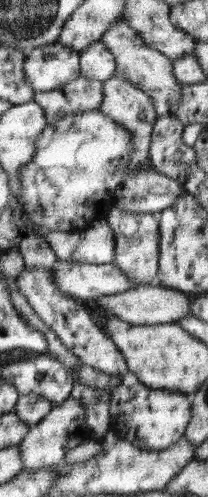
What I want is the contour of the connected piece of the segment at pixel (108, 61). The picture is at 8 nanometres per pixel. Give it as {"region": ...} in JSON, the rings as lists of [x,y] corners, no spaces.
{"region":[[[102,41],[89,44],[79,55],[81,75],[89,79],[104,82],[115,75],[114,55]]]}

